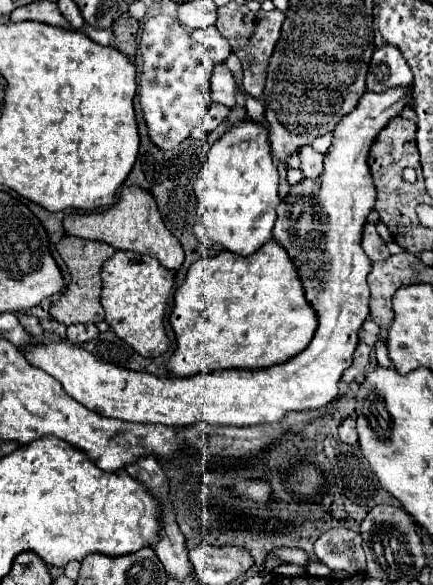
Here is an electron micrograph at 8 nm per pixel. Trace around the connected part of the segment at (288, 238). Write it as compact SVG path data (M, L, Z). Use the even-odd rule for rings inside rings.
M387 89L381 93L367 91L359 99L359 105L333 129L333 145L325 155L325 171L315 179L303 179L289 189L289 195L277 207L277 221L273 227L273 241L277 241L297 265L297 275L303 281L305 297L317 313L317 331L313 341L305 351L289 359L287 363L273 365L267 369L247 371L247 369L225 369L213 373L201 373L193 377L155 377L149 373L137 373L111 363L95 359L89 351L63 343L31 343L21 351L33 367L41 367L57 381L61 381L67 395L85 405L87 409L113 419L133 421L133 423L161 423L169 427L187 427L197 421L211 425L259 425L281 421L289 411L307 411L331 403L339 395L339 379L343 371L351 365L353 351L359 341L359 329L369 315L369 285L367 275L371 271L371 261L361 249L361 229L367 223L367 215L375 205L375 185L369 171L369 149L387 123L401 113L401 109L411 107L411 89Z

